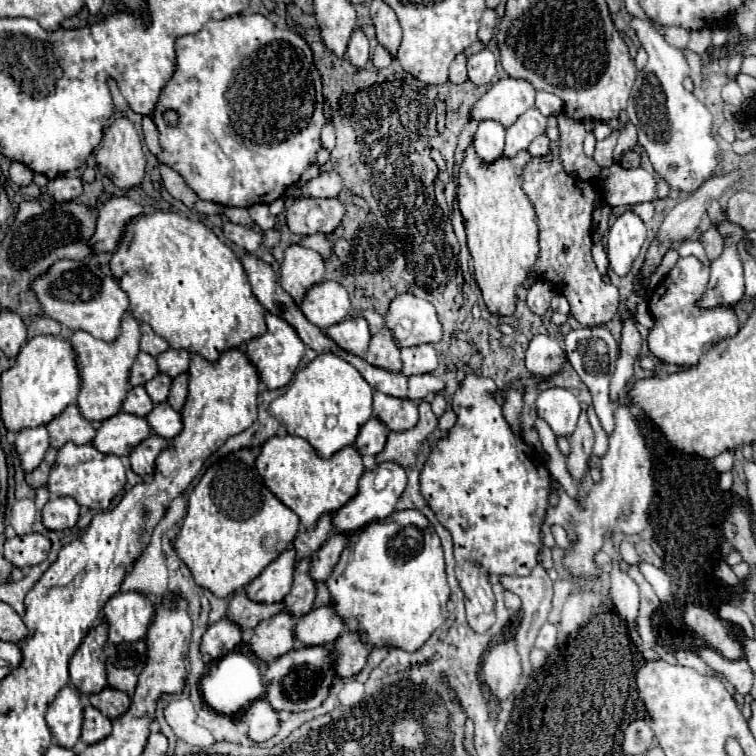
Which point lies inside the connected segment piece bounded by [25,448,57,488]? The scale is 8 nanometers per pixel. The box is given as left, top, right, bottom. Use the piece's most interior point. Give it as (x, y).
(37, 478)

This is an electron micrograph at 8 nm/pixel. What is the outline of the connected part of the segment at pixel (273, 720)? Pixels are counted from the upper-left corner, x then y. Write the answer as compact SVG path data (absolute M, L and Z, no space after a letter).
M255 700L249 710L243 716L245 724L247 724L247 736L255 742L261 744L265 740L269 740L277 728L279 728L279 718L277 712L273 712L273 708L269 708L267 700Z

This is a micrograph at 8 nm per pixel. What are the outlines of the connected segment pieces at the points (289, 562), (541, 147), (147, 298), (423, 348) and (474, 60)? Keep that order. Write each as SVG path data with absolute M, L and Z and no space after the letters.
M287 550L279 558L275 558L251 584L245 586L245 594L259 604L281 602L291 588L293 568L295 552Z
M545 134L537 136L537 138L529 144L527 150L531 152L531 156L545 156L545 154L549 152L549 138L547 138Z
M153 212L133 220L111 258L111 272L127 292L133 316L147 322L175 350L187 350L189 354L201 354L207 362L217 362L223 352L239 350L245 342L265 332L265 308L255 298L233 248L201 222L193 222L177 212Z
M431 344L403 348L401 350L401 360L403 360L403 370L401 372L405 376L429 374L437 368L437 354L435 354Z
M483 48L479 54L469 58L467 70L469 70L469 80L475 86L487 86L495 76L495 56L487 48Z

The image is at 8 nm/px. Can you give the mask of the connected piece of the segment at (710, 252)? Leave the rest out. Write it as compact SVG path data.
M711 224L711 226L699 236L699 242L703 244L703 248L705 248L705 252L707 252L707 258L709 258L711 262L717 260L717 258L721 256L723 248L725 248L725 242L723 242L723 238L721 238L721 234L719 234L719 230L717 230L715 224Z

